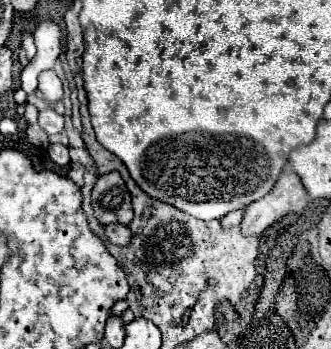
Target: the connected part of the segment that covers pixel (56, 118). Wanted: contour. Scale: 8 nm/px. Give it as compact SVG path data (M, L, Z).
M42 109L38 115L38 125L48 133L48 135L56 135L64 129L64 117L58 115L54 109Z

